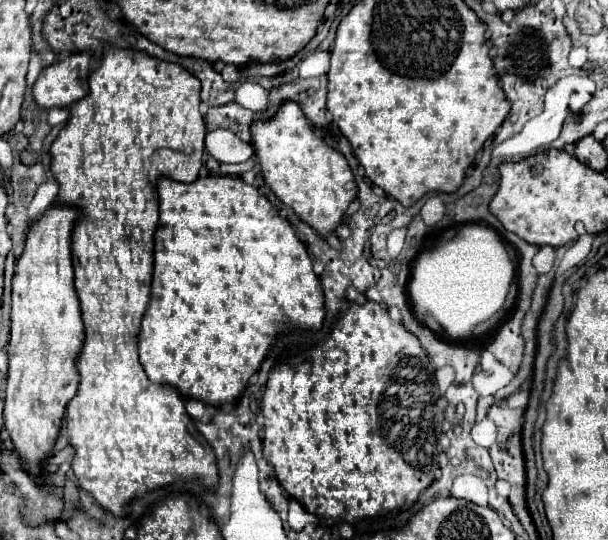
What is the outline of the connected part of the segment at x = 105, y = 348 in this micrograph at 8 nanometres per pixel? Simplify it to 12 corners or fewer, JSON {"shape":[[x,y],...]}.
{"shape":[[104,44],[50,146],[78,208],[66,408],[112,514],[216,458],[136,336],[156,180],[204,162],[200,82]]}

